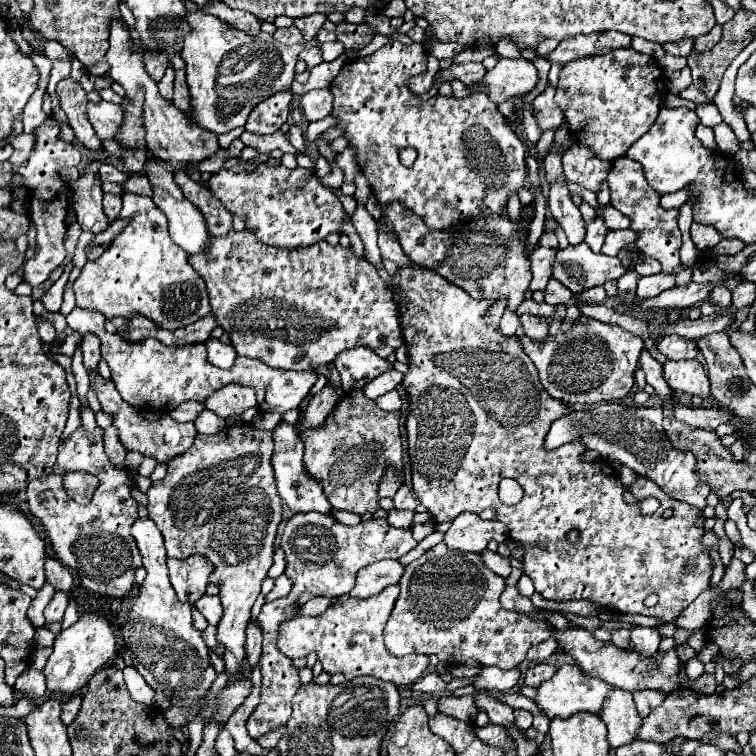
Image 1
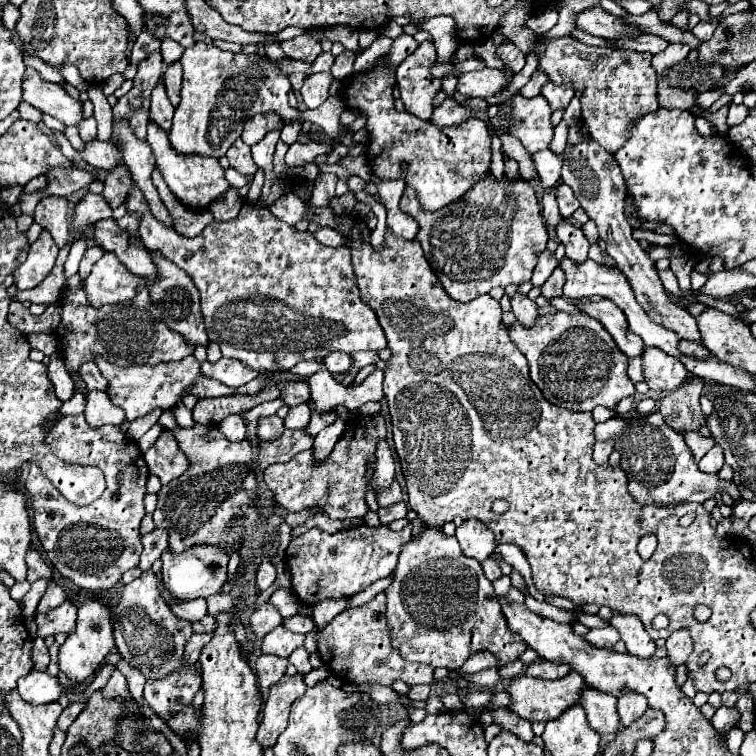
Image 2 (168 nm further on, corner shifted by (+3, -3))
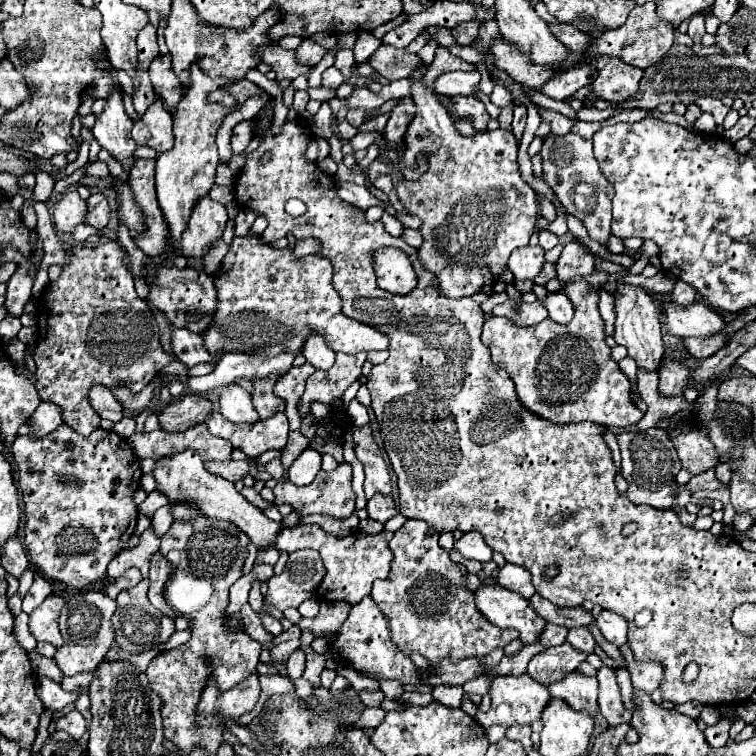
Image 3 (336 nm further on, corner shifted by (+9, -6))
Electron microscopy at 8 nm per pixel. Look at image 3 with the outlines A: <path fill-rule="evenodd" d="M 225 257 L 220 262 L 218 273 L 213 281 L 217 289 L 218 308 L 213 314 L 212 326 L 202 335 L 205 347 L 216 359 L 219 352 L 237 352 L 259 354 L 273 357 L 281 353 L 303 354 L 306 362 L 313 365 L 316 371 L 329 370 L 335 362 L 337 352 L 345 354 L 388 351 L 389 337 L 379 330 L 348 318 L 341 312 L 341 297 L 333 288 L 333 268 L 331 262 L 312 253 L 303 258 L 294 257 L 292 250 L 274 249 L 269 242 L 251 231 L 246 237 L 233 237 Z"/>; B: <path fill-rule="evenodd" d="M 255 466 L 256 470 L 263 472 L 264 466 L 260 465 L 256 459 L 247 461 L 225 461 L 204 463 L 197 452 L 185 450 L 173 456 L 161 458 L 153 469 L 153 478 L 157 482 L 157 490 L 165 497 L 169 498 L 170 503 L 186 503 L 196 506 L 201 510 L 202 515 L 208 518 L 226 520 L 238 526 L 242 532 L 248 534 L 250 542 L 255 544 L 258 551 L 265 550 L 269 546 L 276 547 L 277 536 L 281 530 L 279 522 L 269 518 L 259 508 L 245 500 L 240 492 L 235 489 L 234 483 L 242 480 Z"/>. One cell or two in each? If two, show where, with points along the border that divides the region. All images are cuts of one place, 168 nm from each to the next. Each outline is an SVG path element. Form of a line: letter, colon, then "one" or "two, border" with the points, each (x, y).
A: two, border (336, 352), (319, 335), (312, 332), (304, 340), (301, 348), (302, 353)
B: two, border (204, 463), (203, 466), (210, 473), (234, 482)

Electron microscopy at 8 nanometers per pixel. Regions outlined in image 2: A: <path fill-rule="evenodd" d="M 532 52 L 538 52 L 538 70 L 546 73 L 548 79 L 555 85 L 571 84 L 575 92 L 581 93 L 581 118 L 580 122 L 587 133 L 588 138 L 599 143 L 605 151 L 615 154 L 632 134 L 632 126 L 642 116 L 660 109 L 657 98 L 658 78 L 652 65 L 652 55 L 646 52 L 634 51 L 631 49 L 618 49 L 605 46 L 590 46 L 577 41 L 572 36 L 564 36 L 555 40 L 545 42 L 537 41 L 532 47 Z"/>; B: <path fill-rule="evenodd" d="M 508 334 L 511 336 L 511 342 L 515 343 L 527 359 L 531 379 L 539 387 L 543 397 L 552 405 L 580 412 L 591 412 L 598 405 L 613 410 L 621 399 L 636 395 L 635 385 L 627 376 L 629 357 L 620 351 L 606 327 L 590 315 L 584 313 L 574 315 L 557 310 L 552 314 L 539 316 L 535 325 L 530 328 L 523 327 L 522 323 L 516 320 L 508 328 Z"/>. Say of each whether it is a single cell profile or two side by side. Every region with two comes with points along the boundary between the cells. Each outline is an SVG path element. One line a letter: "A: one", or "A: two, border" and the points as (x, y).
A: one
B: one

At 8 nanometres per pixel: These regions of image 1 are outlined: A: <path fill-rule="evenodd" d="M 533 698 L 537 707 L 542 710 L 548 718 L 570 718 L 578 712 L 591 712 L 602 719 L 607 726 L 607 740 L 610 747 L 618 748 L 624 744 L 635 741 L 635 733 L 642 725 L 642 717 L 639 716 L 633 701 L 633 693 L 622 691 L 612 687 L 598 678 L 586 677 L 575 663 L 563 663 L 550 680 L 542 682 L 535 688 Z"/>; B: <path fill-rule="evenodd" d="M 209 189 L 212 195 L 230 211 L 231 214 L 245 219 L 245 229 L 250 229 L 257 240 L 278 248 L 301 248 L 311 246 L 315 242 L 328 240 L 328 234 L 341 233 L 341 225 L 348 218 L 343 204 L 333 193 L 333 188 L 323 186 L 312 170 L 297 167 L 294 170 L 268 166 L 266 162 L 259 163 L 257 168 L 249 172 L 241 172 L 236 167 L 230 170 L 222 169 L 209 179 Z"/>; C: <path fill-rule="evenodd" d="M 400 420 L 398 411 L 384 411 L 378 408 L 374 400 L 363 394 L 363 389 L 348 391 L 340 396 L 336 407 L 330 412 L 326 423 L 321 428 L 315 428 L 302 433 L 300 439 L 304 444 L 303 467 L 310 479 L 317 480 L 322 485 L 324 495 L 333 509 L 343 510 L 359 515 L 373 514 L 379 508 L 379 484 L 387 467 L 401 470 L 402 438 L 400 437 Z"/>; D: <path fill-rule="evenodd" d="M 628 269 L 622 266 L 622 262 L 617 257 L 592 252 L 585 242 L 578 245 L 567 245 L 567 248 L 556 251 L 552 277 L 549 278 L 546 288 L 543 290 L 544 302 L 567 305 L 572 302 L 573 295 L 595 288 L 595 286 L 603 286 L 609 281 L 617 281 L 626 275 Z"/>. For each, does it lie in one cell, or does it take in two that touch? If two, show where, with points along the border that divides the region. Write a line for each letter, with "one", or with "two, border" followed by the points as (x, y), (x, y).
A: two, border (613, 687), (603, 700), (598, 712), (599, 714)
B: one
C: one
D: two, border (552, 277), (563, 285), (573, 294)

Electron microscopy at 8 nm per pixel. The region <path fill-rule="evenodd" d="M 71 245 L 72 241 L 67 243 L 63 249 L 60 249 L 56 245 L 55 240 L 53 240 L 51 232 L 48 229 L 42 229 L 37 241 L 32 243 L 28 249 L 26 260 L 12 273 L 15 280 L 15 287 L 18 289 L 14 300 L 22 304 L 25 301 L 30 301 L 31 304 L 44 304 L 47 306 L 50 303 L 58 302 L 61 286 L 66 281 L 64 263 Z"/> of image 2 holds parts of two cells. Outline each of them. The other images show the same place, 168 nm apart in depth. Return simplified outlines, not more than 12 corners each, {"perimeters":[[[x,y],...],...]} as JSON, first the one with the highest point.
{"perimeters":[[[42,229],[23,264],[12,273],[18,291],[51,273],[59,246]],[[72,241],[59,250],[57,261],[44,281],[31,290],[18,291],[23,304],[58,302],[66,281],[64,263]]]}

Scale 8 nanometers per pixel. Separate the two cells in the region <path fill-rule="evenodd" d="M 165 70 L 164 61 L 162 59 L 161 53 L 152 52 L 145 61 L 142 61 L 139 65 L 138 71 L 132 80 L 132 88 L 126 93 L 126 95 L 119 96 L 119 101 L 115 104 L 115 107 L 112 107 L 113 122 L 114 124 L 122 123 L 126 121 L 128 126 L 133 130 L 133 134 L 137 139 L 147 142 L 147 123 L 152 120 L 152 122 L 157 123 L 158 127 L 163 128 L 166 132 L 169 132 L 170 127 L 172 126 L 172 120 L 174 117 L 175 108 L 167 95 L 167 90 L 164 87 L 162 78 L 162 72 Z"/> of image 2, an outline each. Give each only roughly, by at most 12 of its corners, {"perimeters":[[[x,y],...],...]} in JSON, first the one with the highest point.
{"perimeters":[[[161,53],[139,65],[132,88],[112,107],[147,142],[151,94],[165,70]],[[160,79],[151,94],[149,117],[169,132],[175,108]]]}

